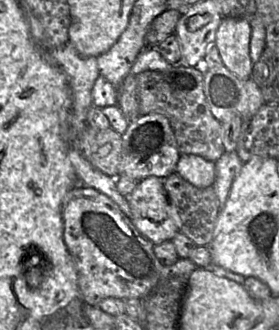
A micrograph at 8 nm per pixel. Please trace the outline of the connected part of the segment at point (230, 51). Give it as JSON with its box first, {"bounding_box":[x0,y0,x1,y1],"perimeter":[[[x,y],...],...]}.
{"bounding_box":[215,16,253,78],"perimeter":[[[246,16],[223,17],[215,45],[223,65],[238,78],[251,78],[253,62],[250,57],[251,27]]]}

